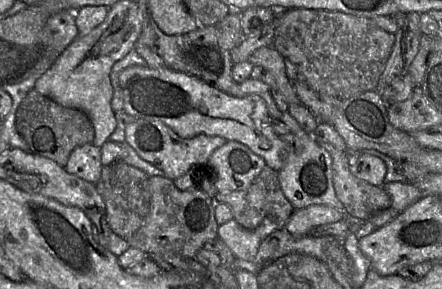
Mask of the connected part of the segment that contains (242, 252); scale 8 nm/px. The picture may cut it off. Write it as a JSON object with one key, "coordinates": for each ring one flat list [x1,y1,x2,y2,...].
{"coordinates":[[235,219,218,228,218,238,226,243,236,258,252,262,263,241,254,230,242,227]]}

